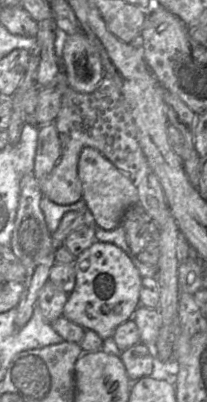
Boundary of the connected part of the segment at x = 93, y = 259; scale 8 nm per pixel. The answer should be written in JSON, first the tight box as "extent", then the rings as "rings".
{"extent":[62,240,142,340],"rings":[[[96,240],[76,257],[76,282],[62,316],[95,331],[103,340],[112,340],[115,329],[132,316],[140,304],[142,276],[131,258],[118,246]]]}

